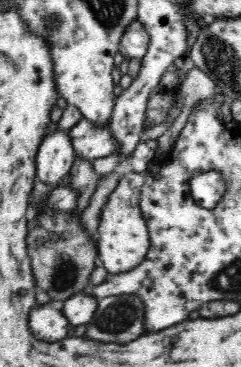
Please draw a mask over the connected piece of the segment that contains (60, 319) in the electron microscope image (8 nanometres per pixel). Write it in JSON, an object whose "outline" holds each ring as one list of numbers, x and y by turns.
{"outline":[[58,304,37,305,30,310,28,329,44,342,58,342,68,334,68,320,61,314]]}

